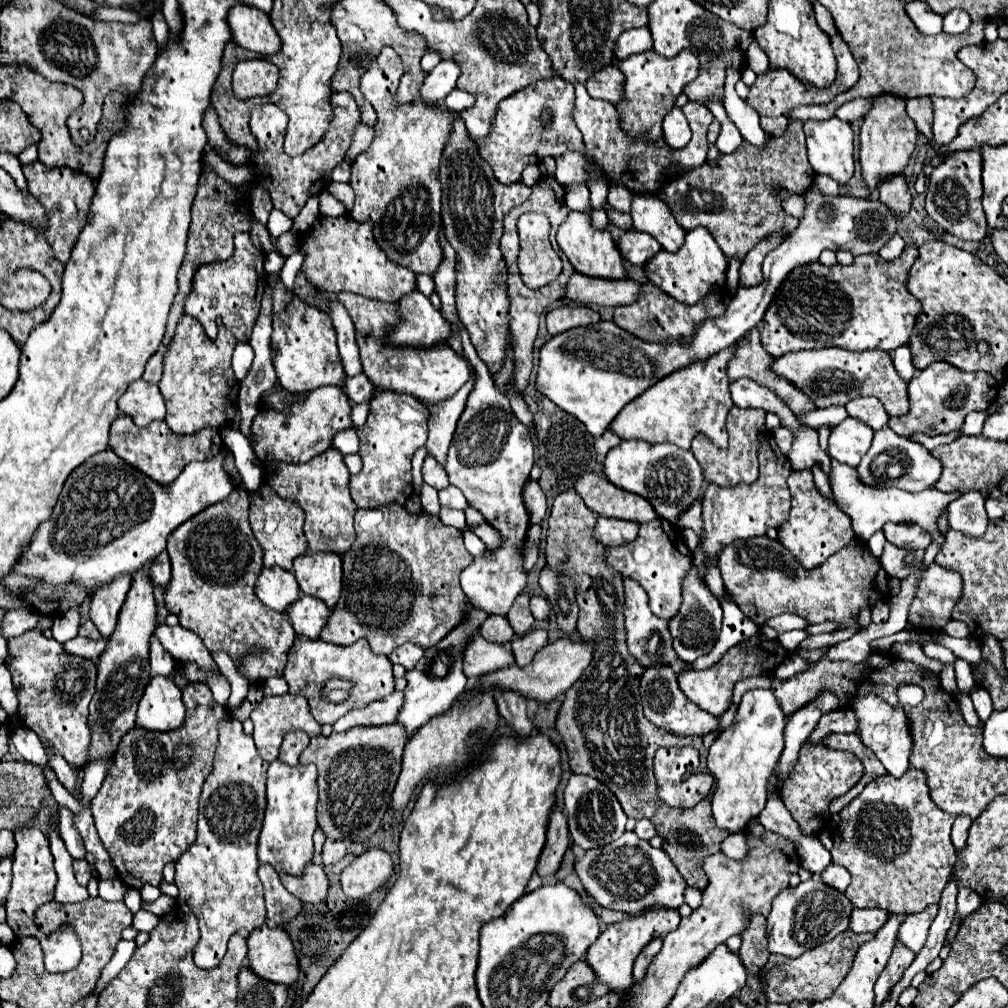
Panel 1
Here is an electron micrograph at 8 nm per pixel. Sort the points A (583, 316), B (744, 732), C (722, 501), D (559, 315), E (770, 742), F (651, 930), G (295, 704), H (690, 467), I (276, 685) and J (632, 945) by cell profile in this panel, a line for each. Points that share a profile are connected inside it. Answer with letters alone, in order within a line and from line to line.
A D
B E
C
F J
G
H
I

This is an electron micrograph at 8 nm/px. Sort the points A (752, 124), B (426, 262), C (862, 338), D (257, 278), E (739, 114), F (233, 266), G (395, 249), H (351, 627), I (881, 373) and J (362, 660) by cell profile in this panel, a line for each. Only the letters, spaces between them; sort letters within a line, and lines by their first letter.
A E
B G
C
D F
H
I
J

